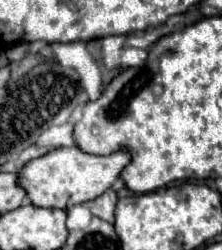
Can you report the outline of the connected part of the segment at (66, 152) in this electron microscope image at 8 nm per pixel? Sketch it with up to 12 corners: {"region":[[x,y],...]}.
{"region":[[60,147],[18,171],[32,205],[70,209],[102,195],[128,163]]}

